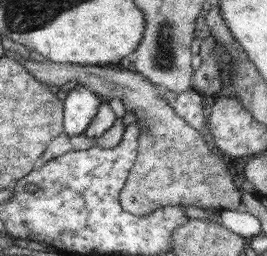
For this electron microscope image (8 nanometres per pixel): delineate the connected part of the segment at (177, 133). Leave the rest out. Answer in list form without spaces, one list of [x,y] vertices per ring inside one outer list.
[[[20,58],[18,62],[39,82],[62,86],[74,79],[78,84],[99,93],[107,101],[120,99],[127,113],[136,116],[135,125],[141,134],[139,155],[119,197],[123,209],[128,213],[145,216],[176,205],[206,209],[210,213],[220,213],[222,209],[236,211],[240,207],[240,193],[234,185],[228,165],[210,151],[204,137],[175,113],[172,105],[160,96],[159,88],[143,74],[131,68],[112,69],[107,66],[87,66],[68,62],[59,64],[48,59],[36,62]]]

